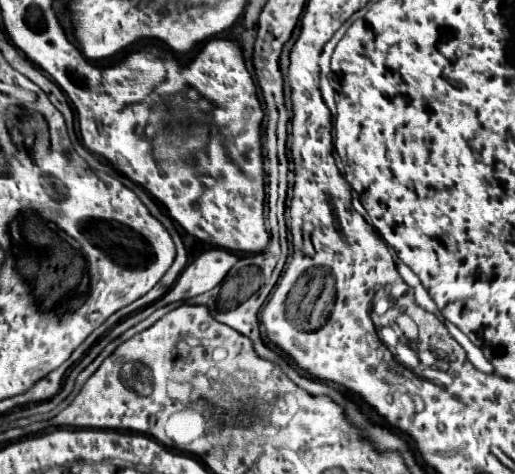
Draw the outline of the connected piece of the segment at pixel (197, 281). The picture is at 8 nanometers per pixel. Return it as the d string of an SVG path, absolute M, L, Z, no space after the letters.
M212 248L212 250L202 252L190 266L184 268L184 272L178 276L176 284L160 300L156 300L150 306L146 306L144 310L128 316L124 322L124 328L130 328L130 326L142 322L160 306L166 306L166 304L178 302L178 300L186 300L186 298L212 290L214 286L218 286L224 280L224 276L236 262L238 262L238 256L228 250L222 250L222 248Z

